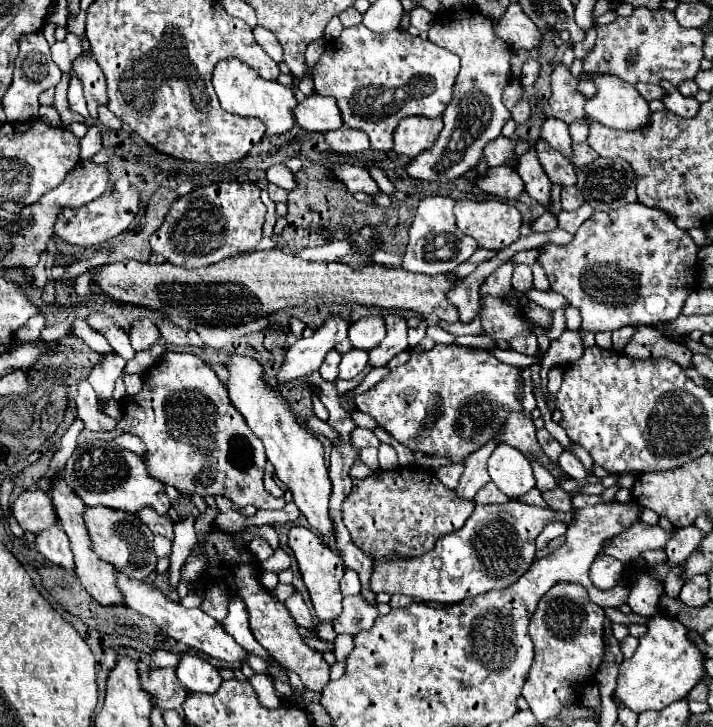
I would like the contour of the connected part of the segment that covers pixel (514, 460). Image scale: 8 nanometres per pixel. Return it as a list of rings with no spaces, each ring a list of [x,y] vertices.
[[[501,443],[489,457],[489,475],[491,481],[507,493],[511,499],[517,499],[525,491],[535,487],[535,477],[529,461],[519,449]]]

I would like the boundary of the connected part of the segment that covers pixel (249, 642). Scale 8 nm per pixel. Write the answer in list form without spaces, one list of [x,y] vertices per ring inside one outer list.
[[[233,597],[231,605],[229,605],[229,615],[225,617],[225,621],[221,623],[225,627],[225,631],[231,633],[231,637],[247,651],[261,655],[265,661],[269,659],[269,653],[255,641],[251,627],[249,627],[249,613],[247,613],[247,605],[241,597]]]

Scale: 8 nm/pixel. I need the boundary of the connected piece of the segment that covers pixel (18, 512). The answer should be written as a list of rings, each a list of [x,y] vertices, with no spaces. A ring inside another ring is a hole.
[[[41,489],[23,491],[13,503],[13,515],[19,525],[31,533],[57,525],[57,511],[51,503],[51,495]]]

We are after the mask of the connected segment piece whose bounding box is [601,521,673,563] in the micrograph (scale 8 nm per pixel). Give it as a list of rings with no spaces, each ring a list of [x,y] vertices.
[[[639,521],[629,531],[623,531],[621,535],[613,537],[601,553],[613,555],[621,563],[629,563],[629,561],[637,559],[643,551],[665,547],[665,541],[669,539],[671,533],[673,533],[673,529],[663,531],[659,525],[651,527],[643,521]]]

